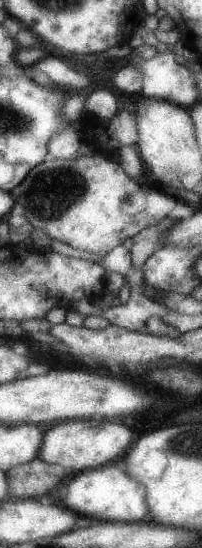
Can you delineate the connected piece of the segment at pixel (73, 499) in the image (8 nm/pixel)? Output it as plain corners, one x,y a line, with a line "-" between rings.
104,464
98,468
76,472
65,485
63,507
69,511
84,515
89,519
100,521
121,521
129,523
146,521
148,515
147,503
145,503
145,487
135,483
121,467

